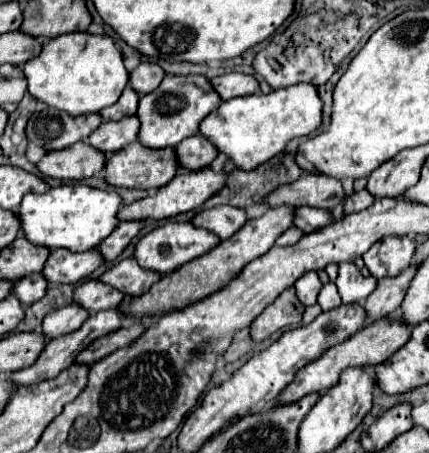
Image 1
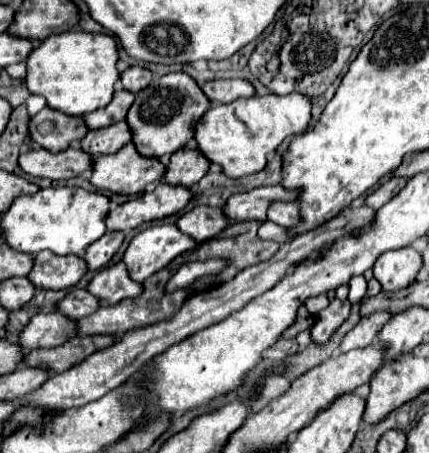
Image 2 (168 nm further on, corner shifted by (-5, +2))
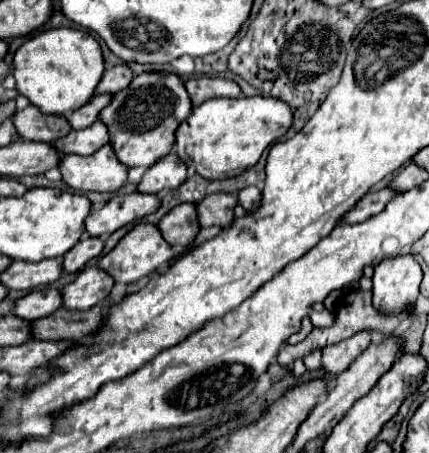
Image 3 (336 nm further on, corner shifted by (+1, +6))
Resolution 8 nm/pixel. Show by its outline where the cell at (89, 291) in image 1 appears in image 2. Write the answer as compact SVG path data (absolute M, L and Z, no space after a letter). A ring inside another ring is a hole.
M72 289L58 303L58 313L64 313L70 319L82 319L90 313L96 313L98 309L100 309L100 301L88 289Z

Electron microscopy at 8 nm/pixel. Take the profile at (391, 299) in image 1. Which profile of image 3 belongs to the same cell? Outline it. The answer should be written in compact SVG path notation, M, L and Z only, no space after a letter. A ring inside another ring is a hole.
M356 333L350 339L340 341L338 345L330 345L322 351L322 367L330 377L340 375L344 369L352 365L352 361L370 345L370 333Z

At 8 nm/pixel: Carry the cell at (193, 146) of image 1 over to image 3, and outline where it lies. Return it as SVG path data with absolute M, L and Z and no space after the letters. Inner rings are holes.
M170 153L168 157L162 157L156 165L146 169L144 177L138 183L140 193L154 193L158 195L164 189L176 189L186 181L186 165L176 157L176 153Z

